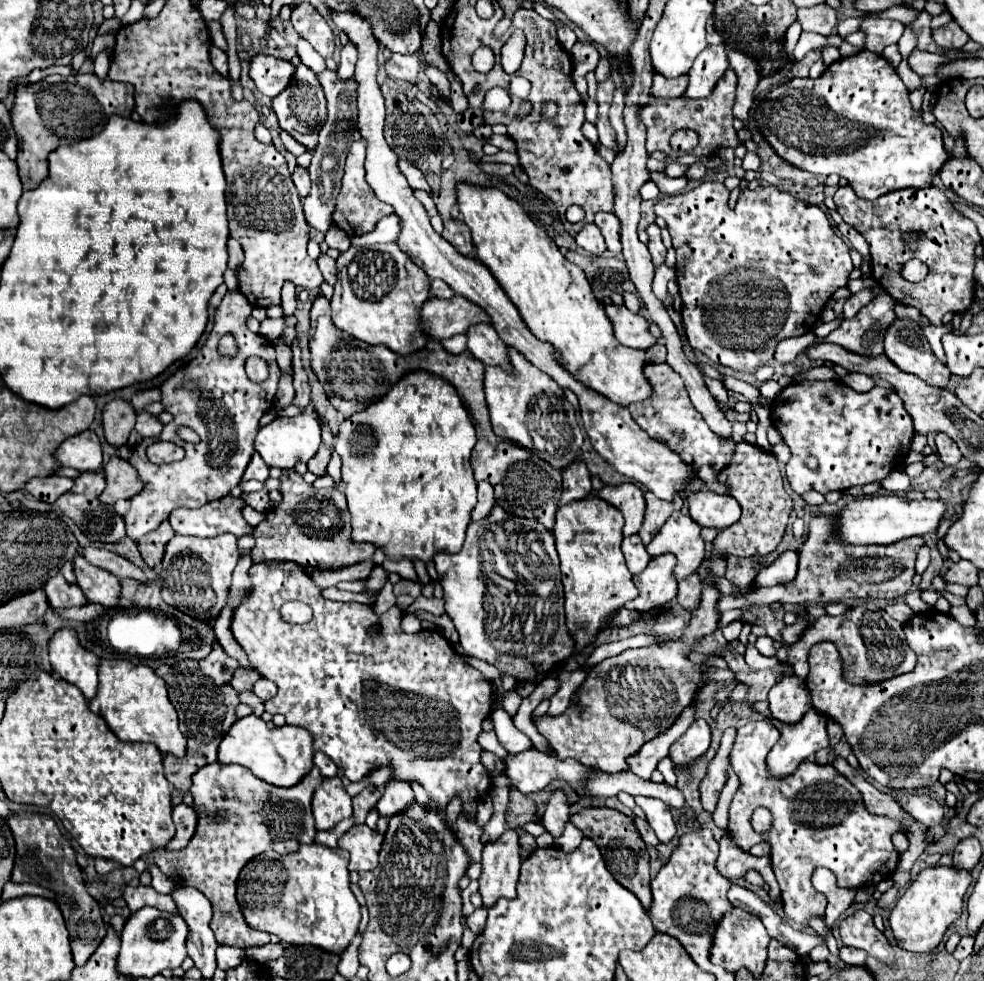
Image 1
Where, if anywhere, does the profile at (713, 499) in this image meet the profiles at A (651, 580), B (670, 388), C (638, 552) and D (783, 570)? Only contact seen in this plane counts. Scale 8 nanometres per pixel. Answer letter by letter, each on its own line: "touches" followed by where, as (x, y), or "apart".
A: apart
B: touches (717, 492)
C: apart
D: apart

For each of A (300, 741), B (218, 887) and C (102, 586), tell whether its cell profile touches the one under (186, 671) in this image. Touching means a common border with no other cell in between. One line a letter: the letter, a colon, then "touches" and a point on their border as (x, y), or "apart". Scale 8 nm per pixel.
A: touches (223, 738)
B: touches (197, 770)
C: apart

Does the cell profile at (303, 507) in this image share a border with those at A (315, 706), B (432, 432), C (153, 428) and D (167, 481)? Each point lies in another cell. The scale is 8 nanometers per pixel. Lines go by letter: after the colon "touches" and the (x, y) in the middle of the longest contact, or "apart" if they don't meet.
A: touches (283, 561)
B: touches (350, 524)
C: apart
D: apart

